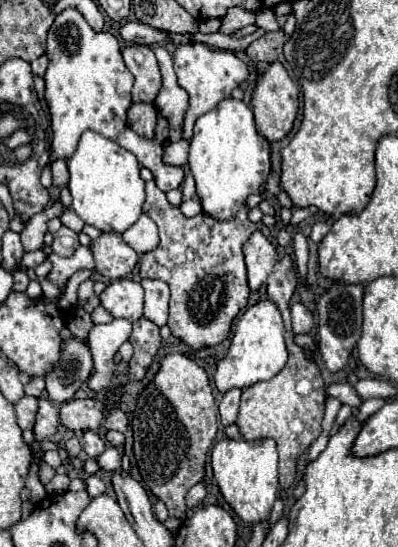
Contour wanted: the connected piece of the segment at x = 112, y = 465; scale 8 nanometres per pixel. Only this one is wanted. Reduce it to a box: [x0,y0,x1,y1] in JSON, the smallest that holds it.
[95,447,121,472]

